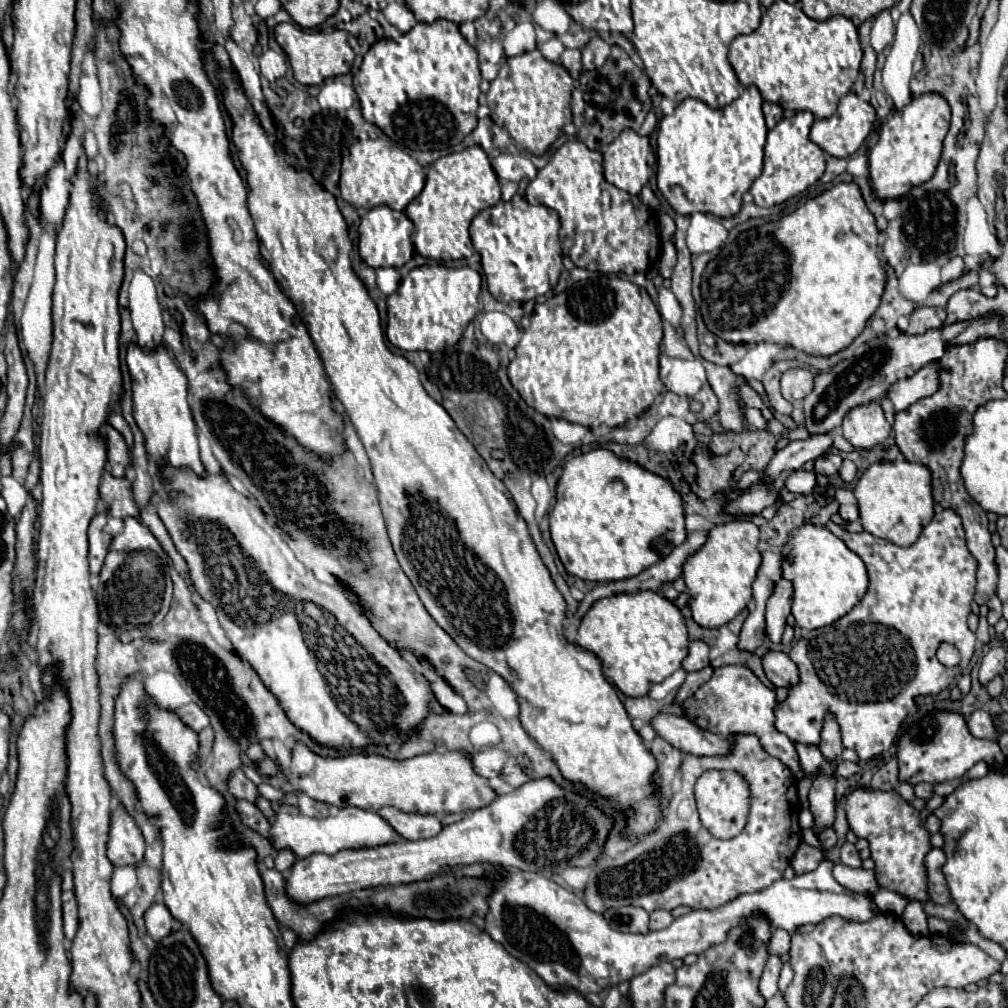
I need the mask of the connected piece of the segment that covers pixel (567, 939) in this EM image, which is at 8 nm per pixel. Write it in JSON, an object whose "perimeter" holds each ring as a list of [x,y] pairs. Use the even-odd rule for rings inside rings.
{"perimeter":[[[823,859],[819,867],[793,879],[777,879],[769,887],[745,893],[727,901],[717,909],[691,911],[677,917],[667,929],[651,931],[647,935],[617,933],[611,929],[603,915],[593,913],[583,899],[571,891],[559,887],[555,881],[541,873],[525,873],[509,869],[507,879],[501,879],[493,897],[489,899],[489,913],[485,917],[485,931],[493,941],[499,941],[507,953],[529,965],[551,989],[567,991],[575,989],[581,995],[599,993],[629,981],[649,967],[657,965],[661,957],[665,961],[683,959],[689,953],[703,953],[709,947],[723,943],[733,927],[751,915],[765,915],[773,929],[785,929],[793,933],[799,925],[821,923],[833,915],[839,915],[853,923],[867,923],[879,915],[879,907],[865,893],[853,893],[839,885],[831,875],[833,863]]]}

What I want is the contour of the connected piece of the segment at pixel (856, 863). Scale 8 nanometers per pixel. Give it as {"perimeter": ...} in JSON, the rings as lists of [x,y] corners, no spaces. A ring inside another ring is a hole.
{"perimeter":[[[845,843],[841,847],[841,863],[847,865],[847,867],[853,867],[853,869],[861,867],[861,857],[859,857],[859,853],[857,853],[853,843]]]}

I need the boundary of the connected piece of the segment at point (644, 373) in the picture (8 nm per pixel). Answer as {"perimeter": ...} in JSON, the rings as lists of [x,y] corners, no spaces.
{"perimeter":[[[593,275],[545,303],[535,305],[531,323],[523,329],[523,337],[515,347],[515,359],[507,367],[507,375],[523,401],[549,419],[567,419],[585,427],[617,427],[629,419],[637,419],[663,391],[659,379],[661,339],[661,317],[651,297],[641,287],[615,275]]]}

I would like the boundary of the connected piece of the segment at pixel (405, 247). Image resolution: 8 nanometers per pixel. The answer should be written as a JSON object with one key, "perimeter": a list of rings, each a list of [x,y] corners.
{"perimeter":[[[387,205],[373,207],[361,217],[361,225],[359,225],[361,259],[373,269],[377,267],[397,267],[399,269],[413,257],[414,246],[411,237],[413,237],[413,223],[403,211],[389,209]]]}

